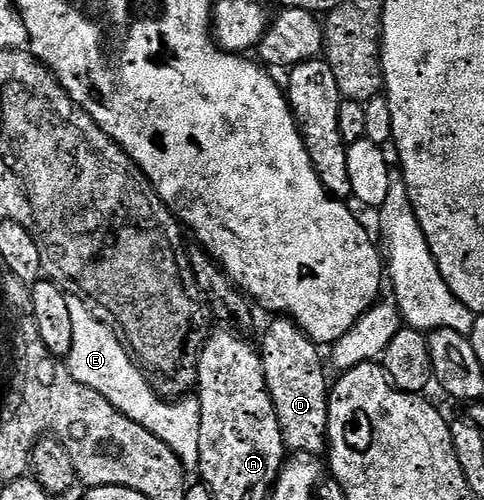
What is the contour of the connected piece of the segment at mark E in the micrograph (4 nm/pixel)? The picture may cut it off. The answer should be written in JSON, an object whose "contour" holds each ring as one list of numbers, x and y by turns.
{"contour":[[67,294,67,303,69,317,73,320,73,340,65,365,73,380,93,388,98,394,105,396,109,404,129,416,129,420,153,432,153,436,160,438,179,457,184,471,198,471,201,460,201,408,198,397,184,396,178,400,160,398,153,392,143,371,135,365,119,337,104,322,97,320,91,309,77,295]]}

